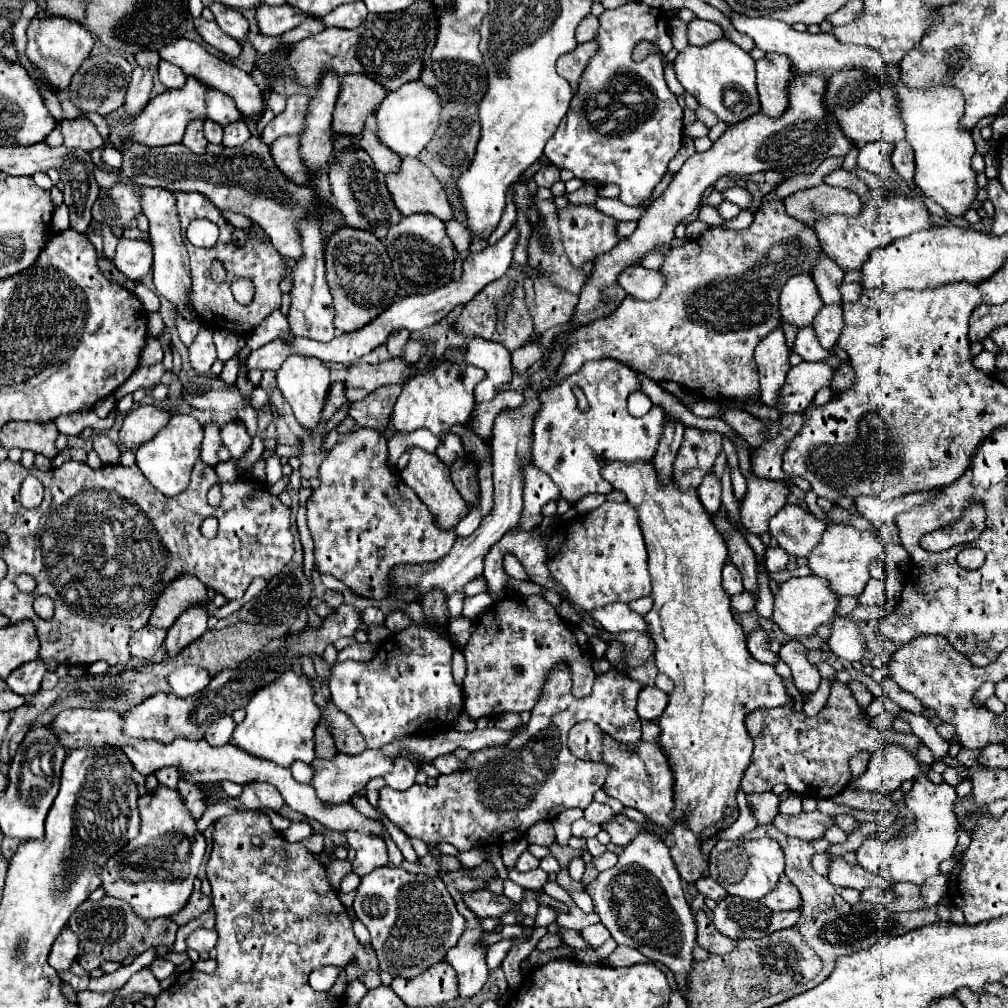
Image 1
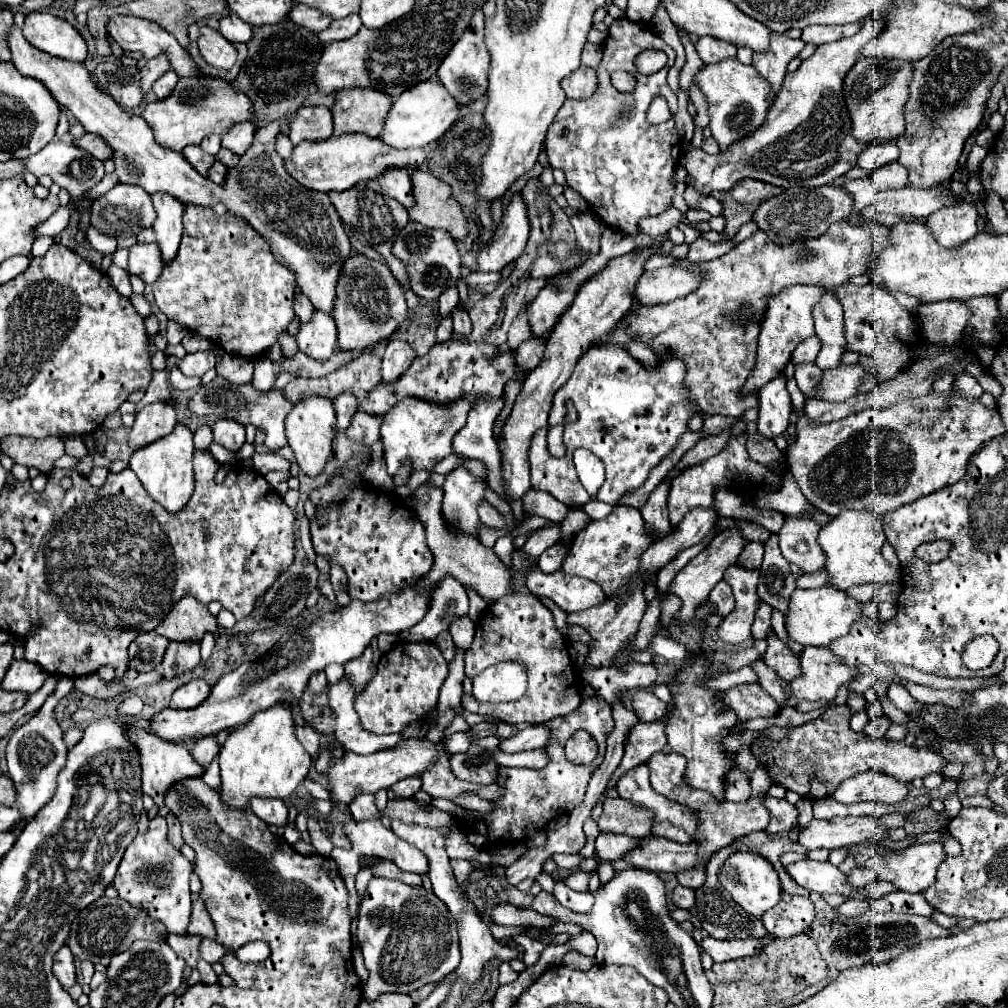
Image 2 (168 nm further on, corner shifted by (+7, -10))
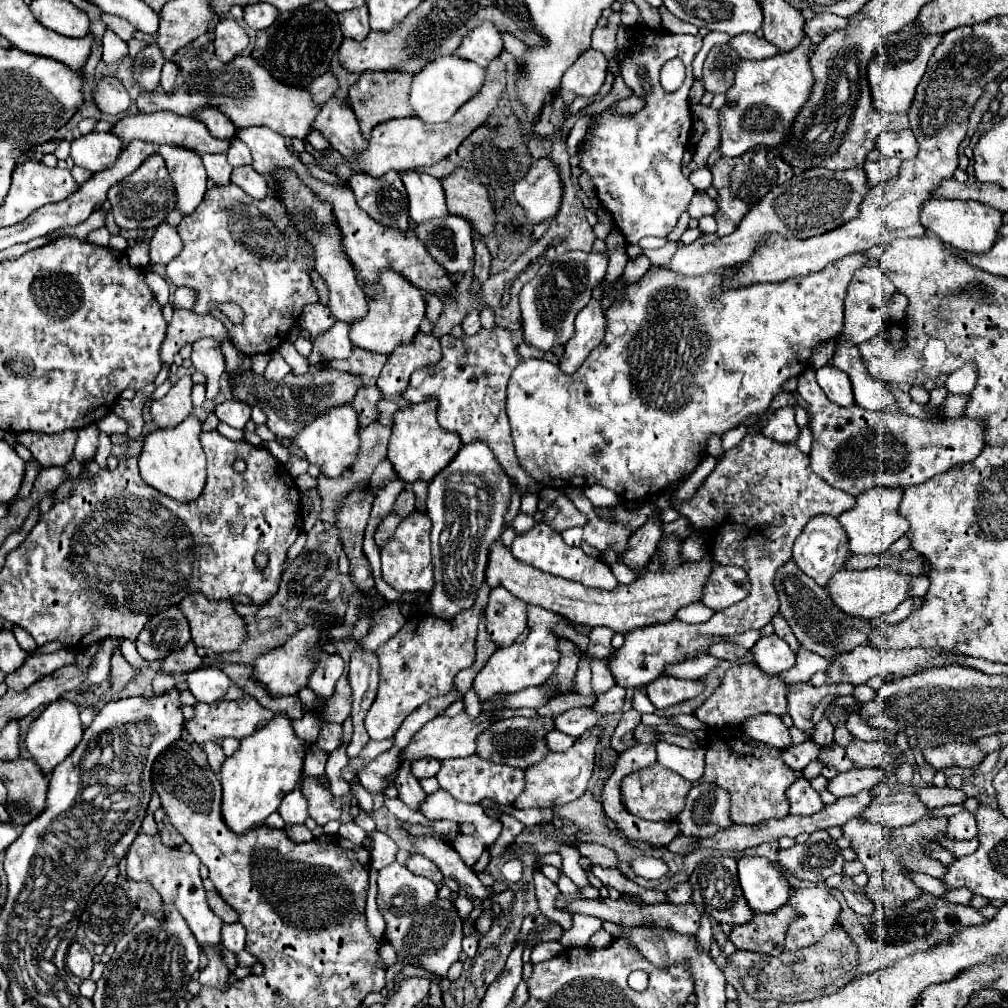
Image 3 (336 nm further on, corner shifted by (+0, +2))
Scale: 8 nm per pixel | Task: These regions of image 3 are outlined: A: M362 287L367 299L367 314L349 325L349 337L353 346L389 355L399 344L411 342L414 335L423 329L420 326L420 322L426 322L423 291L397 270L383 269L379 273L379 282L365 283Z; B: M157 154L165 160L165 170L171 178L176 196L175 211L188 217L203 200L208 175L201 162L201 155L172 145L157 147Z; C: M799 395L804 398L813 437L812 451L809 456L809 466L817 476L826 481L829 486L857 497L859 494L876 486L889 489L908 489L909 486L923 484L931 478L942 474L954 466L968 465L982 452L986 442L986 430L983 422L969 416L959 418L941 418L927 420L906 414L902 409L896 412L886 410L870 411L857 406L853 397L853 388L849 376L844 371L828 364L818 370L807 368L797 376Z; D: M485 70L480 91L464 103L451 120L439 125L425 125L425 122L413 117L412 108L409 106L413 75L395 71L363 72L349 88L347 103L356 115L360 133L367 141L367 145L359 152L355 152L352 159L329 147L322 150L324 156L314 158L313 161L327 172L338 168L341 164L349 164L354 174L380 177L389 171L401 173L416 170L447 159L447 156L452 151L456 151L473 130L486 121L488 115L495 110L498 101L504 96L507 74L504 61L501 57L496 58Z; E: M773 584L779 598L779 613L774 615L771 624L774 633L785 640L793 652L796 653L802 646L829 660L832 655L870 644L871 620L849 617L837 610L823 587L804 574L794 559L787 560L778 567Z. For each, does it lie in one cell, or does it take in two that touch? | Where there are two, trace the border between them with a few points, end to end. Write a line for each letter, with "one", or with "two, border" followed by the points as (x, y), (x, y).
A: one
B: one
C: two, border (814, 370), (814, 378), (817, 385), (829, 399), (838, 405), (844, 406), (854, 403)
D: two, border (412, 117), (391, 118), (380, 121), (371, 129), (369, 138), (366, 140)
E: two, border (779, 612), (790, 629), (801, 645)

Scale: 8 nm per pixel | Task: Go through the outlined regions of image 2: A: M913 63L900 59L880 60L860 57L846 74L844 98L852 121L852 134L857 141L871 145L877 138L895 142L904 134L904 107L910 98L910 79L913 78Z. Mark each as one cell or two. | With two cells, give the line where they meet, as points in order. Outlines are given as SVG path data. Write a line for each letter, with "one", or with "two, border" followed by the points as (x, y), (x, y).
A: one

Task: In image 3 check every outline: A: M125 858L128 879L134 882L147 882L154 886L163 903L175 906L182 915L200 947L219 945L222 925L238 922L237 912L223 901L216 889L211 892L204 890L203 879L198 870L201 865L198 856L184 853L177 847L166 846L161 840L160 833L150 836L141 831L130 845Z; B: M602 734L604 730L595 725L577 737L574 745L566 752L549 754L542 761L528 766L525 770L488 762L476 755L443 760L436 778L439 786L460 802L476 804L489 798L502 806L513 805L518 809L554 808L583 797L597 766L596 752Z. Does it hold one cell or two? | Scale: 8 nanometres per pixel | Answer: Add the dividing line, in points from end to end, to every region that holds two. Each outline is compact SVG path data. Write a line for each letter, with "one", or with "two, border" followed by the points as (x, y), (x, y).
A: two, border (205, 891), (207, 906), (223, 923)
B: two, border (524, 770), (524, 785), (522, 791), (513, 800), (513, 804)

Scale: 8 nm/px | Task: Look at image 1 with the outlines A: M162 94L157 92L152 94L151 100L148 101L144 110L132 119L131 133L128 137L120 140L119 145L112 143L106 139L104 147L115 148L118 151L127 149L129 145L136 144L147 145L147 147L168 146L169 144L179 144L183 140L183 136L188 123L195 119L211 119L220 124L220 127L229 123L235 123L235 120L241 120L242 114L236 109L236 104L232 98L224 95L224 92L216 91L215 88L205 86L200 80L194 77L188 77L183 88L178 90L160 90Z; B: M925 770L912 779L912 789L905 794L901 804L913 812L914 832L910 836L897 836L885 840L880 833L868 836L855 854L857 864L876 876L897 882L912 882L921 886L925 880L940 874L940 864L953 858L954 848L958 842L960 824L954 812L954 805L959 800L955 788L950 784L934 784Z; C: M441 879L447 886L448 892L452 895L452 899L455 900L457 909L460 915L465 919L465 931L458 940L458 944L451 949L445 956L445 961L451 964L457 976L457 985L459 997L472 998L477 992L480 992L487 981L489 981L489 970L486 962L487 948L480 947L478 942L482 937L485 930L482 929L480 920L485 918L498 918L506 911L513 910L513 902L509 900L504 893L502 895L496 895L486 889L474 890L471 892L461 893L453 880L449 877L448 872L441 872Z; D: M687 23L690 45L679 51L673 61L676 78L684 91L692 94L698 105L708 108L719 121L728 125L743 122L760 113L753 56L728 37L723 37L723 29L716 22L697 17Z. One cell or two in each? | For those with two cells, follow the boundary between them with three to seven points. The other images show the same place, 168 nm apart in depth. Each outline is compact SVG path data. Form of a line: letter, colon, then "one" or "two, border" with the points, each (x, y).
A: two, border (205, 86), (204, 108), (207, 118)
B: one
C: two, border (461, 893), (460, 898), (463, 903), (480, 919)
D: two, border (722, 37), (699, 46), (690, 45)

